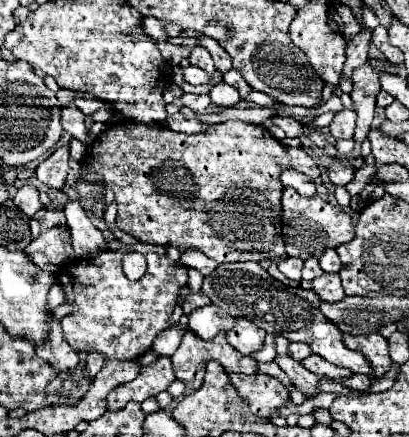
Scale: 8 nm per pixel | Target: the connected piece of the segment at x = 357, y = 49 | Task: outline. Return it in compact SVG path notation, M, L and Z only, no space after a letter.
M366 29L358 35L354 35L346 47L346 63L344 63L344 69L342 69L342 75L344 77L352 77L354 69L358 65L364 65L368 61L368 43L370 43L370 37L372 37L372 29Z

